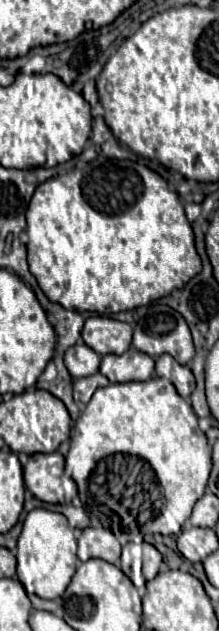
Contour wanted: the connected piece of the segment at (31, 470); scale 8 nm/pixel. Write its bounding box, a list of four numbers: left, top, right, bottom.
[23,452,77,504]

